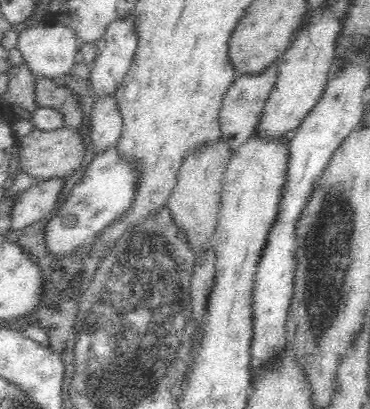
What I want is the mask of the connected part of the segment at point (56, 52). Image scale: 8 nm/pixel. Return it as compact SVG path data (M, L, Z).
M40 23L23 28L19 32L16 47L21 52L25 60L24 65L37 76L45 76L52 79L61 74L67 75L75 66L75 54L79 52L80 46L77 31L73 27L63 26L63 24Z

